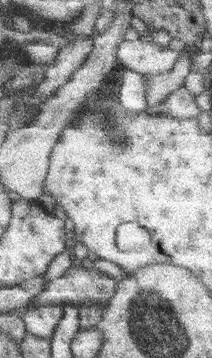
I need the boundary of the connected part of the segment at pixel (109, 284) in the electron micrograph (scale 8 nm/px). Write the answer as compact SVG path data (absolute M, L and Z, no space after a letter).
M77 264L68 271L66 276L48 282L47 289L24 310L42 305L82 306L92 301L111 301L117 295L118 287L117 279L100 273L94 268L86 269Z

